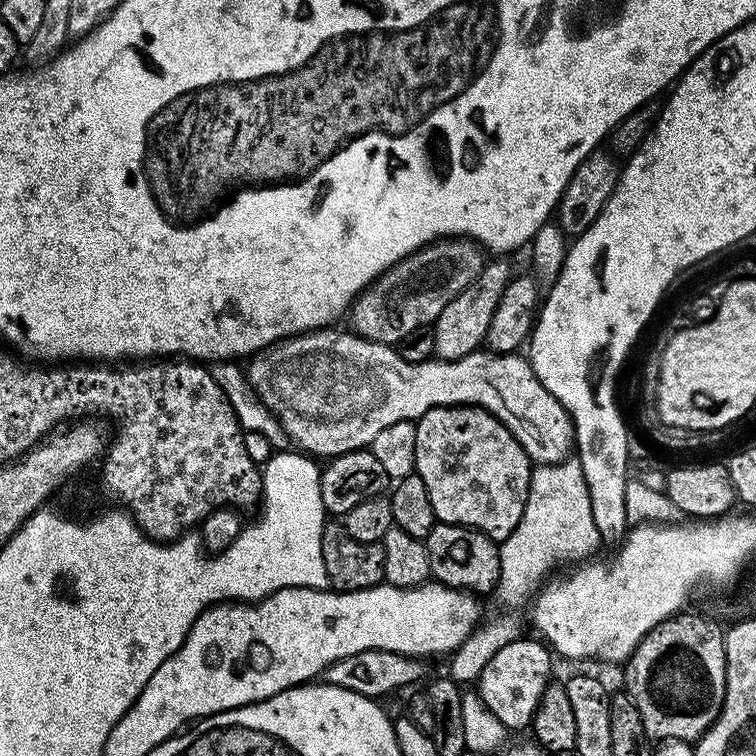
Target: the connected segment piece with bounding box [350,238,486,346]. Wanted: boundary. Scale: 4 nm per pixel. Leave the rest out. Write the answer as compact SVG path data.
M437 238L417 248L386 269L352 301L351 331L379 344L399 345L410 333L435 324L438 314L450 306L452 299L478 278L485 263L485 249L467 238Z

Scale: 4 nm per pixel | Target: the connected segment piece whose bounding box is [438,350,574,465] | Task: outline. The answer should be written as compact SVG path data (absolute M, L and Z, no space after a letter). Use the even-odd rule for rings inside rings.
M477 350L457 360L440 360L438 366L444 372L444 384L452 388L448 396L438 400L439 407L453 407L454 402L464 406L486 410L526 450L528 459L541 464L560 464L569 459L574 448L574 429L567 410L542 386L538 374L534 374L531 363L523 355L503 356L497 352Z

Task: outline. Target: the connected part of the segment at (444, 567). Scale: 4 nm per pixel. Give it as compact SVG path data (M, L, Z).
M436 522L423 541L430 558L431 579L473 594L491 593L500 580L500 544L477 528Z

